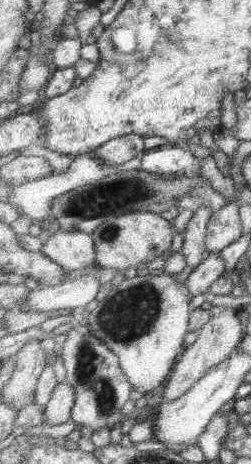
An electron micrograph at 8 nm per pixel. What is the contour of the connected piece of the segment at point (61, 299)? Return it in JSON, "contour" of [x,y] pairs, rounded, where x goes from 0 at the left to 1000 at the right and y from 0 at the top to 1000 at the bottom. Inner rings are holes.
{"contour":[[[347,580],[315,591],[295,591],[283,601],[231,616],[159,616],[159,623],[127,627],[112,636],[112,649],[96,653],[96,672],[175,666],[175,672],[239,668],[287,670],[291,666],[343,662],[382,644],[406,614],[382,599],[390,580]]]}

